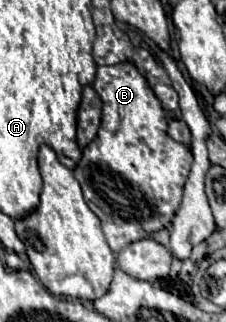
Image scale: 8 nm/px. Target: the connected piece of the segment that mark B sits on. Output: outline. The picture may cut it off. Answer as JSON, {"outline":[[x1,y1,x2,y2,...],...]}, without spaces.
{"outline":[[133,62,99,66,97,78,95,78,95,92,99,94,103,102,101,126,97,130,97,136,83,148,83,156,77,162,73,174,77,182,81,184,87,206,101,220,101,228,103,228,107,244,117,254,127,244,143,240,143,238,151,238,161,228,171,226,171,220,175,212,179,210,183,186,189,176,193,156,185,144,173,140,167,134,167,114,159,98,151,90,151,86,147,84,147,80,133,66]]}

